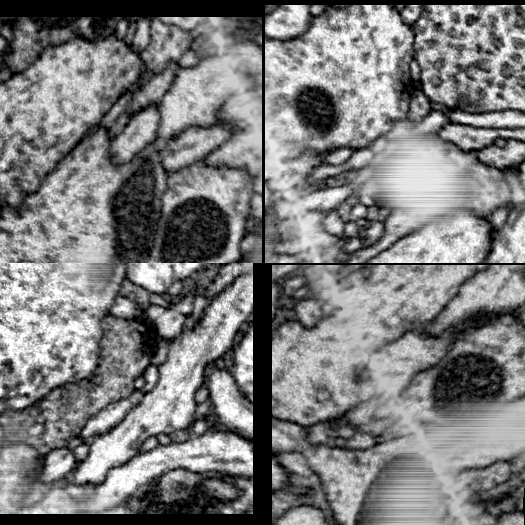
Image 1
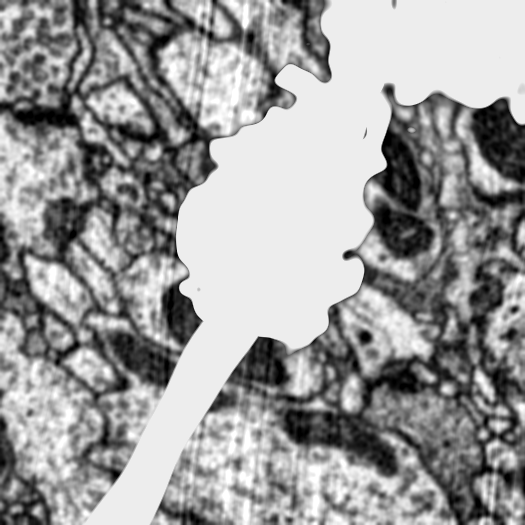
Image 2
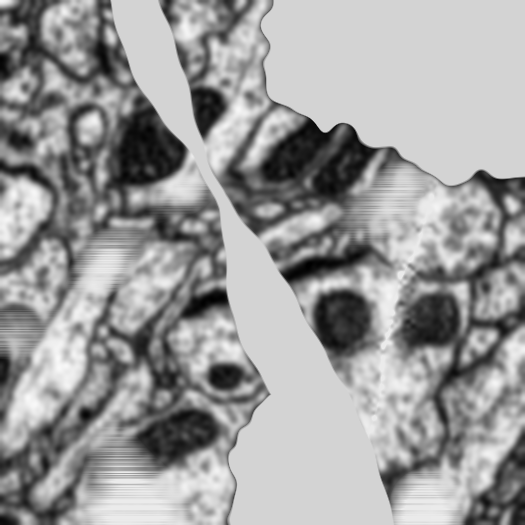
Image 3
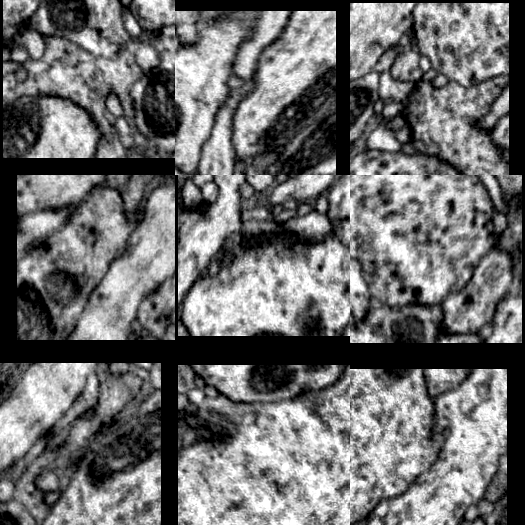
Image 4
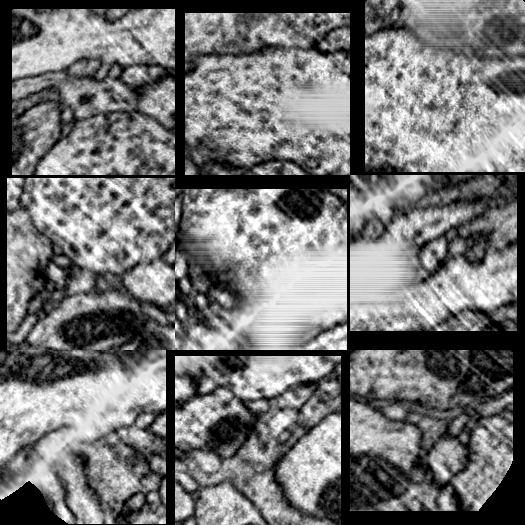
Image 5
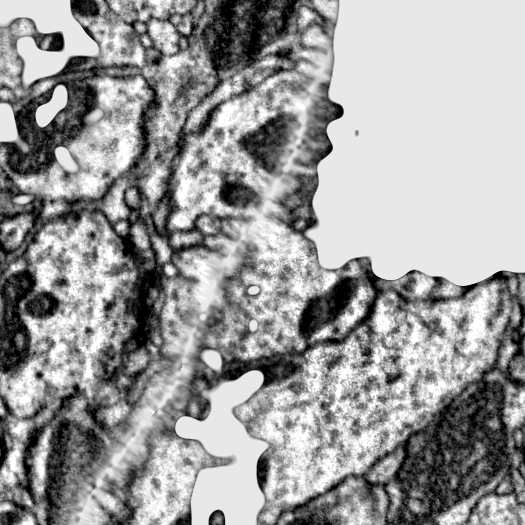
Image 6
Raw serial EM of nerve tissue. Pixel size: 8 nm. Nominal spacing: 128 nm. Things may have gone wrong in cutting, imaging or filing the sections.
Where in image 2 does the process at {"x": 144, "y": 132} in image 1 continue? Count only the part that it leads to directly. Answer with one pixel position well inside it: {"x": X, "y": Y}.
{"x": 86, "y": 363}

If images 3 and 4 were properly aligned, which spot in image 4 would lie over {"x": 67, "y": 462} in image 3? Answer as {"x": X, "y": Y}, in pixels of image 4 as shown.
{"x": 60, "y": 461}

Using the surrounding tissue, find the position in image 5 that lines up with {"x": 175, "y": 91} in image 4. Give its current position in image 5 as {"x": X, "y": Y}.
{"x": 184, "y": 440}

